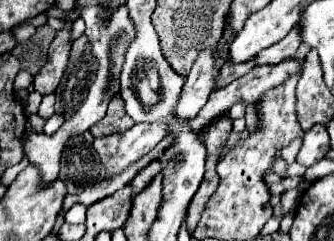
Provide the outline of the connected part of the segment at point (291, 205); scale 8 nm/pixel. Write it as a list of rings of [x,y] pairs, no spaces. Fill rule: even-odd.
[[[289,189],[289,191],[285,191],[285,193],[281,195],[281,205],[283,205],[283,213],[287,213],[287,211],[295,209],[297,201],[299,201],[299,191],[297,191],[297,189]]]

